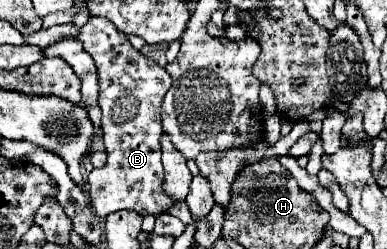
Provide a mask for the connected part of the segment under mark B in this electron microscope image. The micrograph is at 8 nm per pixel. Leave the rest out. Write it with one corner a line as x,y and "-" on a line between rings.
90,16
88,22
78,30
78,40
84,44
84,50
94,58
98,68
98,84
100,96
98,106
102,108
102,138
106,144
108,162
102,170
92,170
88,174
88,190
94,204
94,212
102,218
116,210
136,210
138,214
160,214
162,210
170,208
170,198
162,192
162,162
160,162
160,136
162,136
162,120
160,120
160,104
164,94
172,86
170,74
158,66
154,60
146,58
138,50
132,48
124,32
118,32
114,24
106,18

